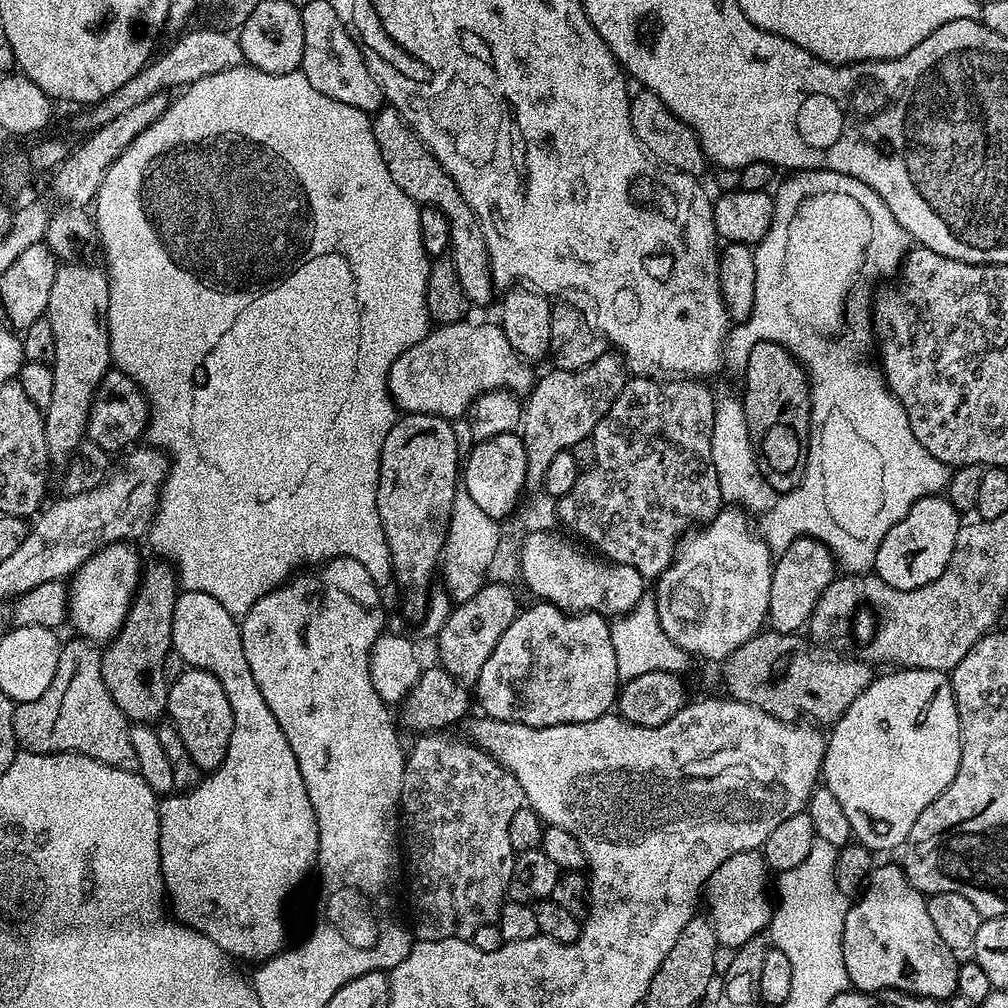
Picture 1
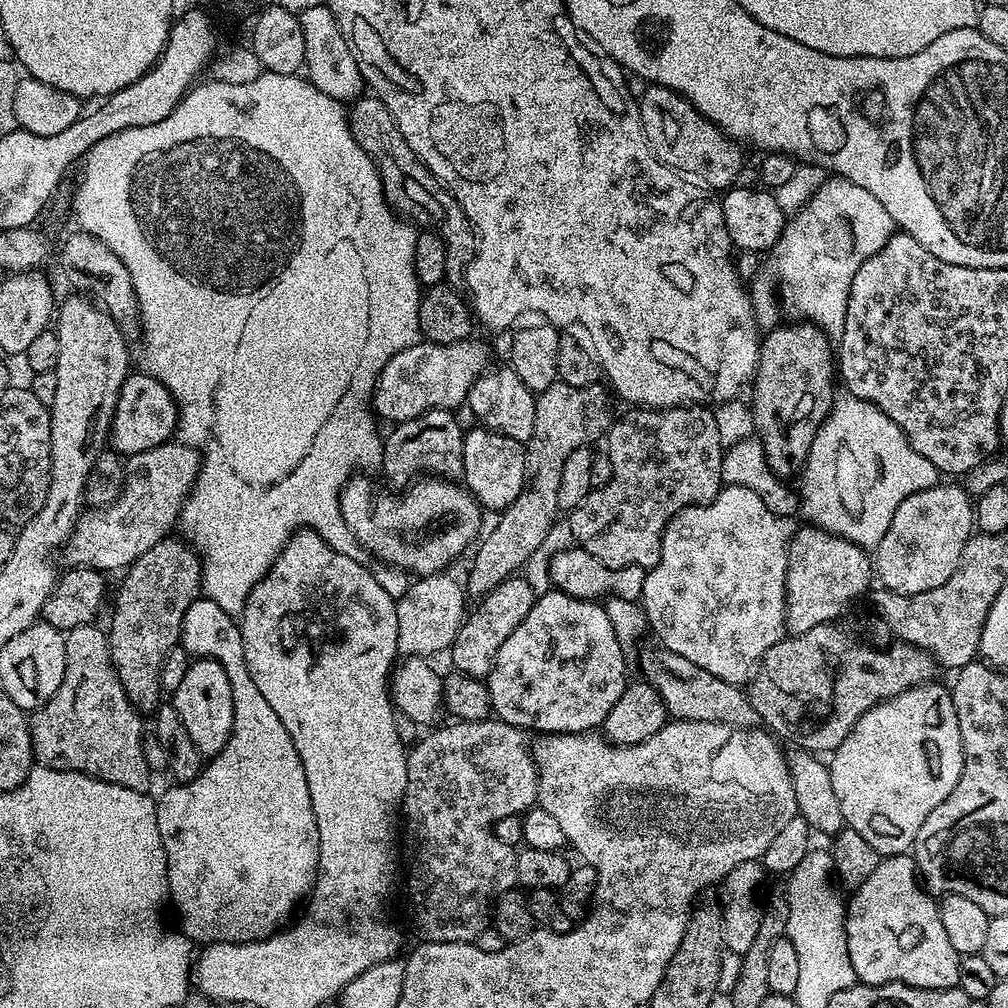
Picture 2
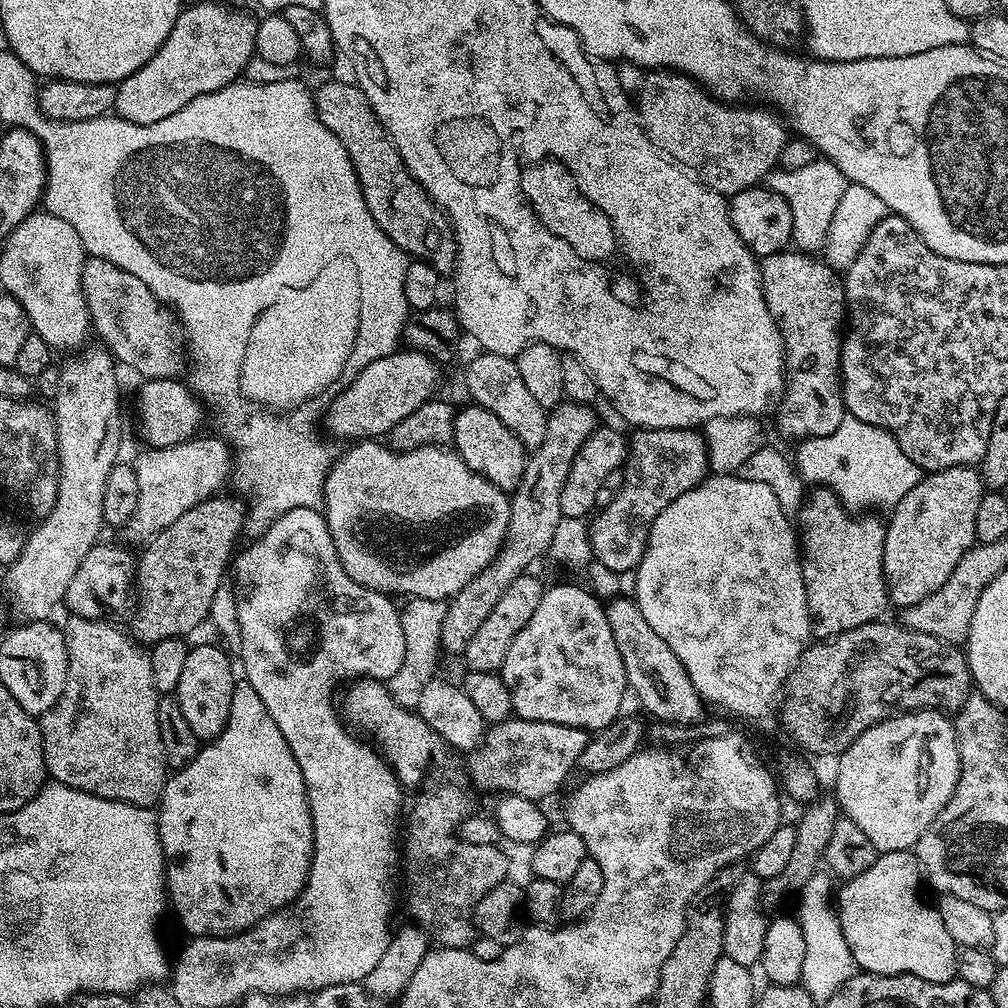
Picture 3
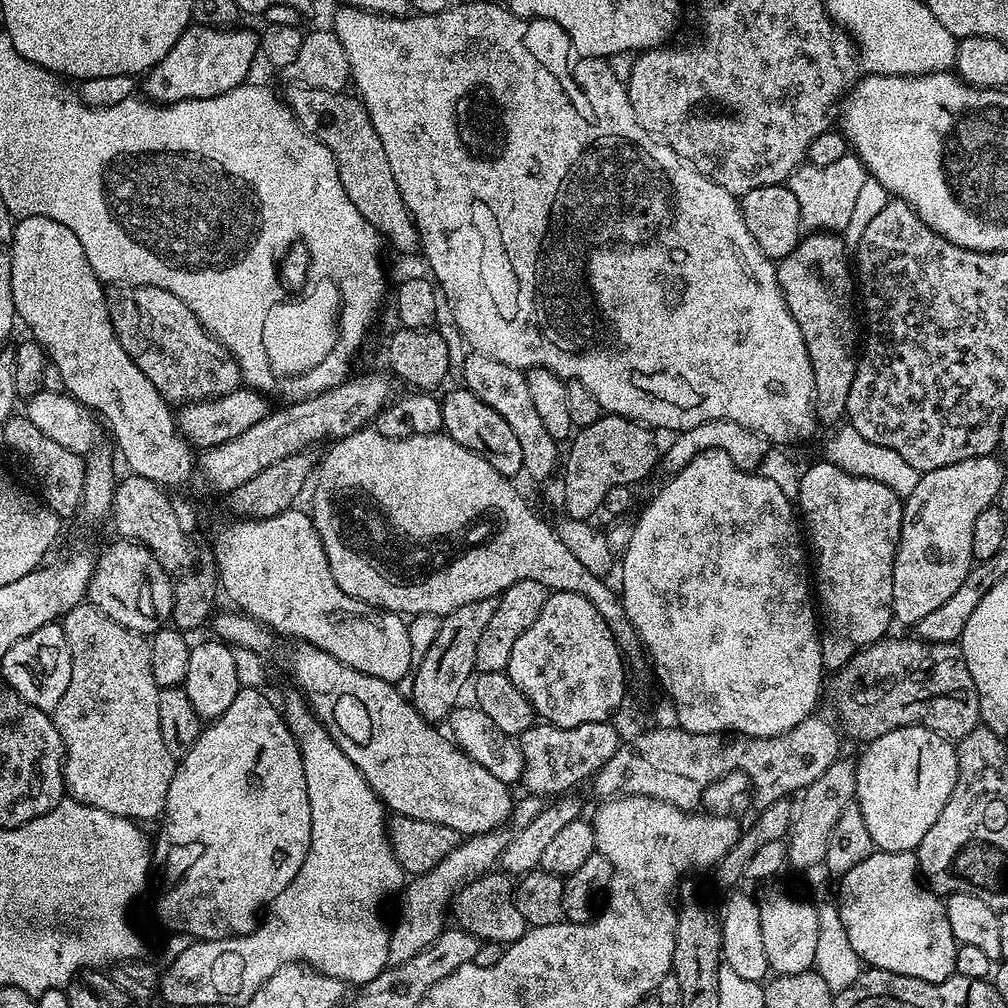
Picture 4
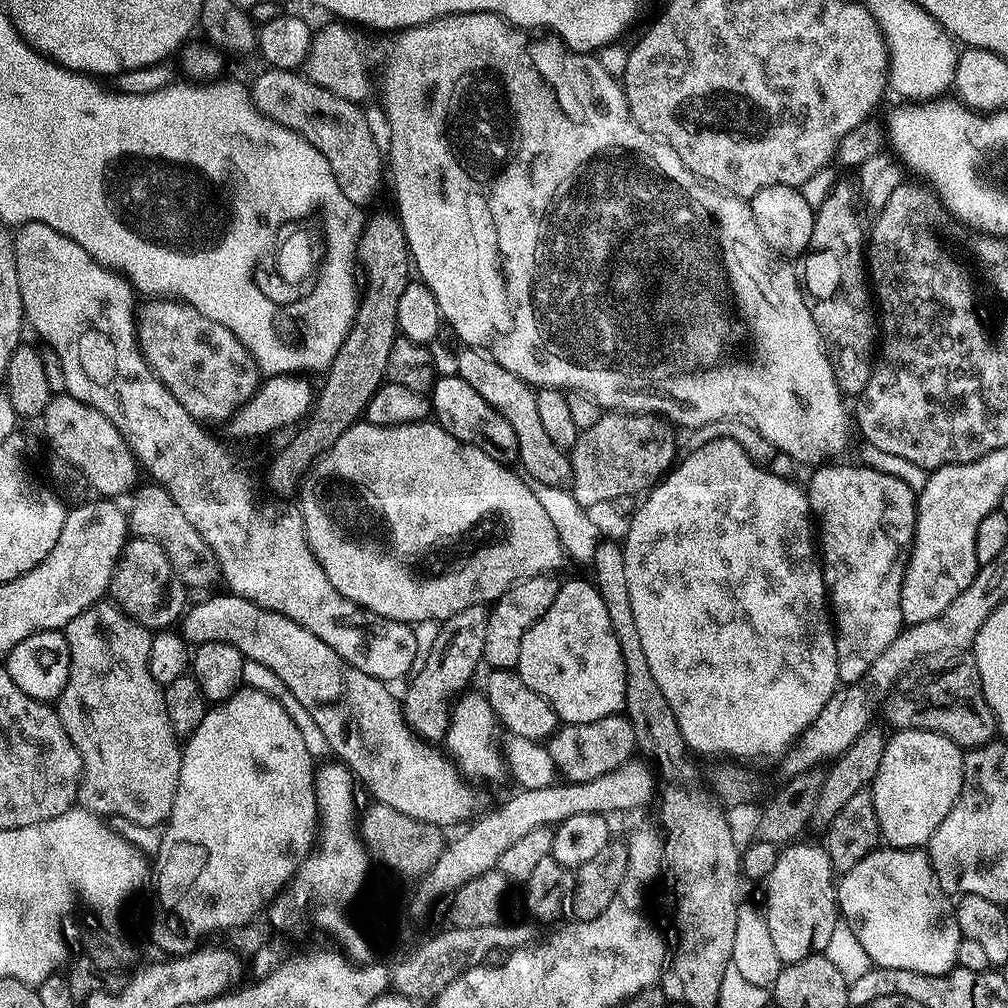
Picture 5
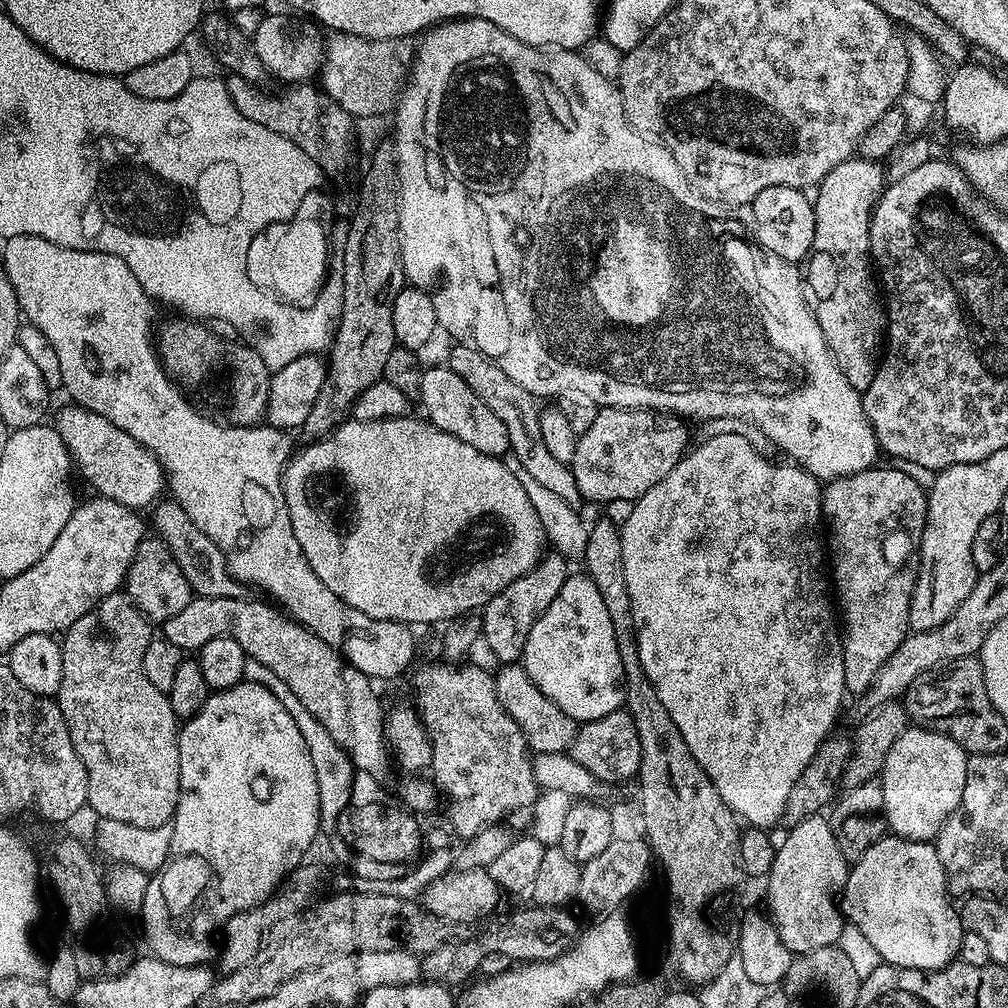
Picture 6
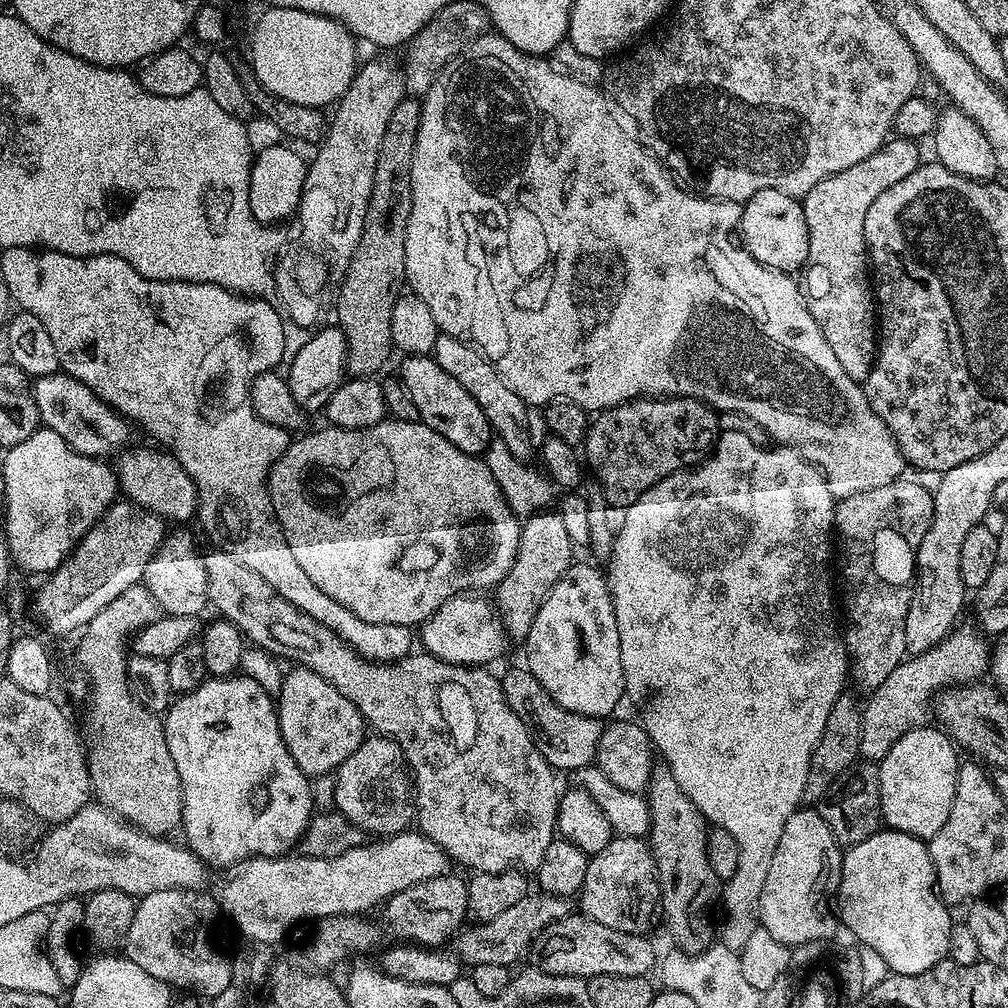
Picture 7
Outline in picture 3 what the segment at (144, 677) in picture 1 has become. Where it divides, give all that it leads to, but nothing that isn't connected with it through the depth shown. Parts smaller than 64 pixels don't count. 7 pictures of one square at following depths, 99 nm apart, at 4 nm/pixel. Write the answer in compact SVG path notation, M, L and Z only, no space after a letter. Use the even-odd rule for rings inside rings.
M217 494L209 500L198 502L182 518L170 522L166 530L162 530L157 536L148 541L144 552L136 560L136 579L134 581L134 611L132 616L132 628L130 632L141 645L151 646L162 642L166 638L191 637L191 632L199 626L203 620L207 621L212 615L212 603L214 594L225 583L224 571L229 571L230 561L237 547L236 539L246 528L246 504L239 495L224 496Z

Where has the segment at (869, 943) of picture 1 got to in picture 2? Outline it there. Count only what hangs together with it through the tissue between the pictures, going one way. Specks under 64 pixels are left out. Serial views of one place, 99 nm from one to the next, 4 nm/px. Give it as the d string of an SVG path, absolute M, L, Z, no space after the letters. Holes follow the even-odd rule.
M901 854L899 856L885 856L878 866L874 866L874 874L862 882L860 888L851 893L846 904L846 915L844 925L846 926L846 942L848 943L848 953L850 954L850 966L854 966L854 974L857 981L862 984L909 984L915 988L955 988L958 982L958 966L960 965L960 953L950 946L950 938L946 935L946 930L942 927L940 917L940 905L925 889L918 879L918 869L915 859L911 855Z

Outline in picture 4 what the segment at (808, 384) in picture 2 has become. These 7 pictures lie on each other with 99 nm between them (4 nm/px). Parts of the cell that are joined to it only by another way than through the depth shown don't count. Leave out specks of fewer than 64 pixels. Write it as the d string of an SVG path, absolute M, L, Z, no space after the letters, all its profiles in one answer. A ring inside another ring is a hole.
M808 234L801 239L796 245L796 249L788 256L776 264L776 277L780 283L780 289L784 295L786 306L790 310L790 314L794 318L794 322L798 322L798 326L802 330L802 338L806 342L806 350L810 356L812 370L814 372L814 407L819 423L835 425L836 419L843 417L848 411L848 395L850 394L850 386L854 382L854 374L856 373L856 361L858 359L858 332L856 336L856 320L858 324L858 316L852 313L852 296L854 300L854 280L850 275L850 268L842 268L841 264L836 264L836 272L832 272L830 268L830 258L828 252L846 252L846 245L839 235L836 234ZM818 264L820 264L820 282L810 274L810 272L818 272Z

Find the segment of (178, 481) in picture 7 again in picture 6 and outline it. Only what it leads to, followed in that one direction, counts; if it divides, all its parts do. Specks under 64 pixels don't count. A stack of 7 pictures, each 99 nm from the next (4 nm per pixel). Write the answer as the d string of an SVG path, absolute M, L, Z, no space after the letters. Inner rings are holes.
M77 404L61 410L56 429L67 446L77 469L103 499L118 502L133 510L144 510L166 488L166 473L160 461L130 434Z

